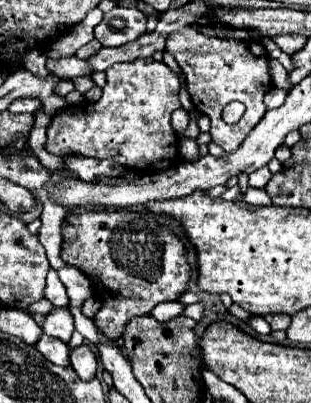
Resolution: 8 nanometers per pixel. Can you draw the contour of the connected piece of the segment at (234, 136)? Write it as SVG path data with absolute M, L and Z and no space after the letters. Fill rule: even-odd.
M185 27L167 37L165 51L169 51L183 69L195 109L211 119L213 143L217 143L225 153L233 153L233 149L239 149L249 131L265 115L263 95L273 87L267 73L267 55L263 45L259 41L233 41L233 39L207 37L191 27ZM231 101L241 101L247 107L241 121L235 125L227 125L221 119L223 107Z

